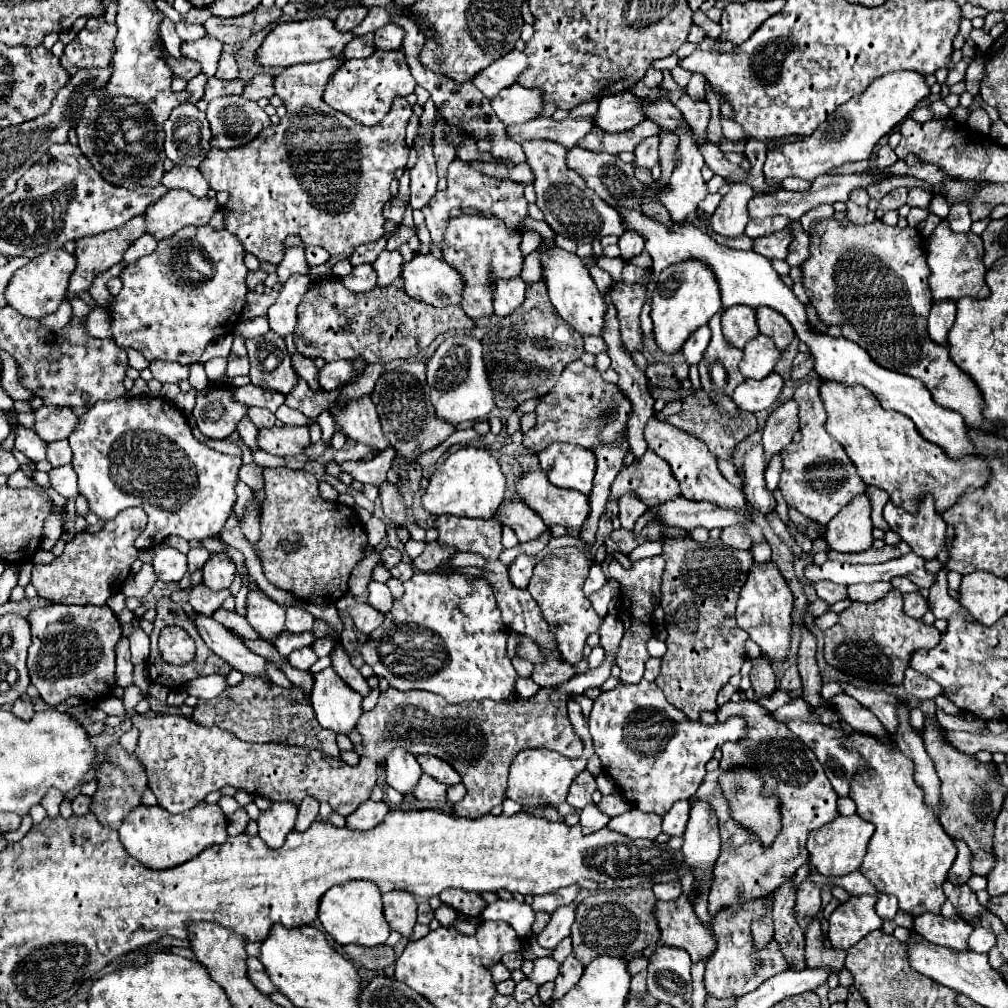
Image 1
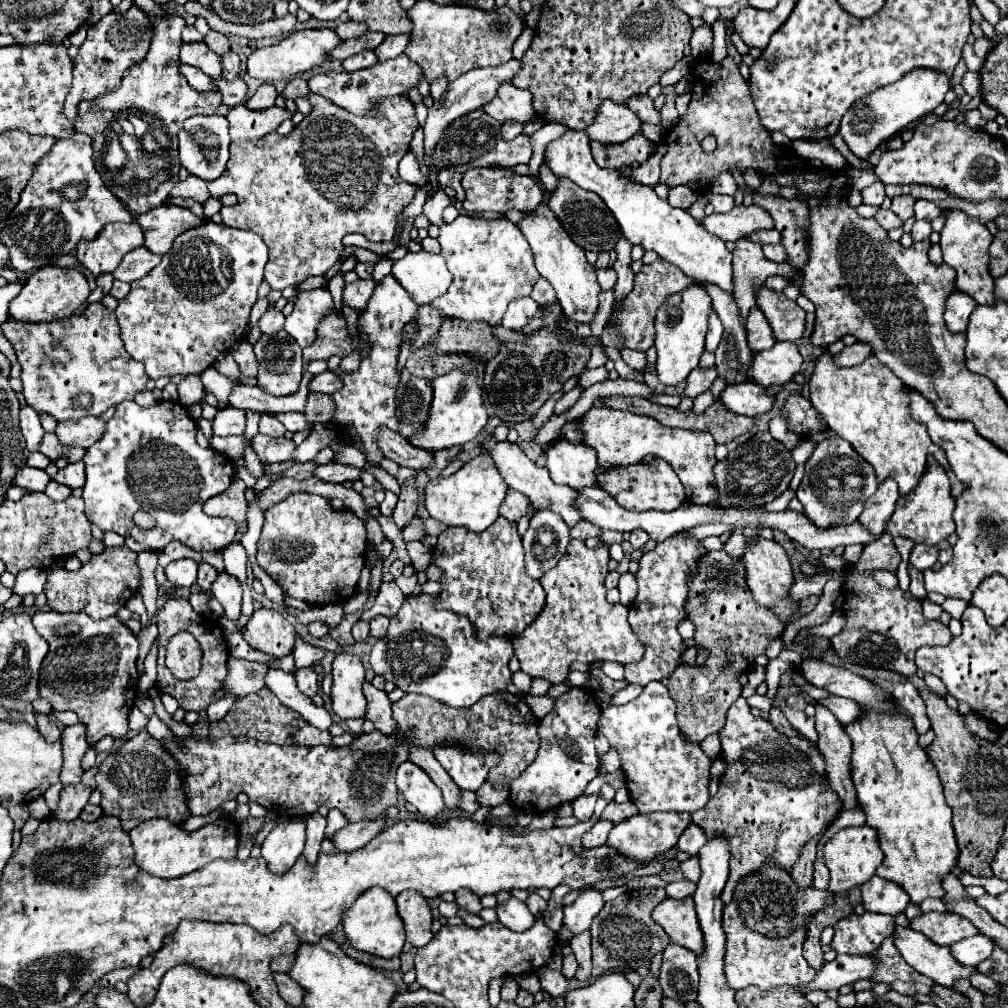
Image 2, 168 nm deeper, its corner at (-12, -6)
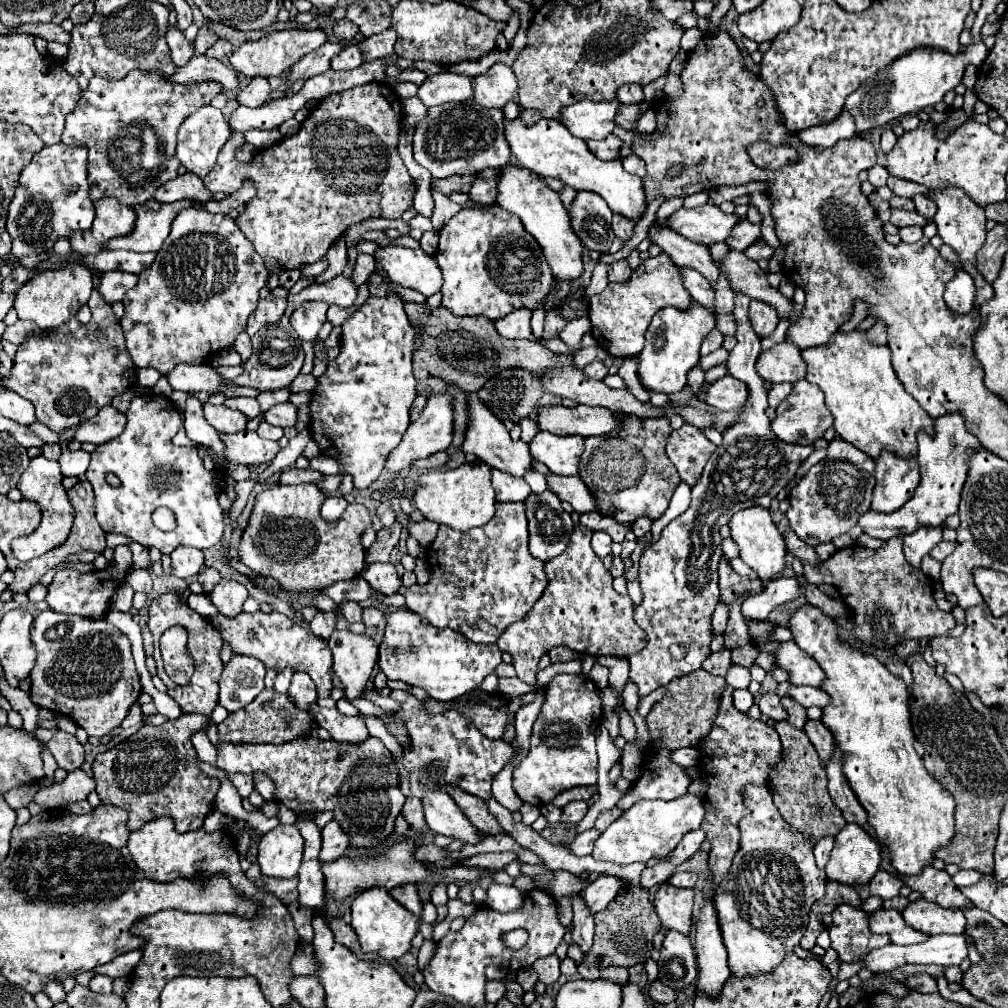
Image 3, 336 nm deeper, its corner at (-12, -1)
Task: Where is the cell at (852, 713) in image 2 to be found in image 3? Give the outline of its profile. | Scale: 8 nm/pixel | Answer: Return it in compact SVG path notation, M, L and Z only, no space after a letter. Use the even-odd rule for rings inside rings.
M790 686L788 696L798 700L806 708L810 708L810 706L826 708L830 702L830 696L822 688L812 688L812 686Z

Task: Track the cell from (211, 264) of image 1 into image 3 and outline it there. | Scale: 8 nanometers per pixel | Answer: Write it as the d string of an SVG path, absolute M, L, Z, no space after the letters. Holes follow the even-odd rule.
M186 208L172 222L172 232L156 254L152 266L138 274L138 284L124 296L124 316L120 320L126 348L138 368L154 368L168 374L176 364L204 364L216 352L234 344L236 336L246 330L246 320L258 304L258 294L268 282L268 270L256 254L256 248L234 220L226 214L210 214L206 210Z

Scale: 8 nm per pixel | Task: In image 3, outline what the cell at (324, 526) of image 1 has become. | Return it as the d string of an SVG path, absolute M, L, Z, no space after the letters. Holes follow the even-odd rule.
M298 484L298 486L276 486L272 490L262 492L256 498L254 512L250 516L250 524L244 530L240 542L240 560L258 574L266 574L276 578L286 590L304 590L304 592L320 592L340 580L352 580L362 574L366 568L364 548L360 544L360 536L364 530L372 526L372 518L366 506L350 504L340 520L326 522L320 516L320 506L326 500L324 492L314 484Z

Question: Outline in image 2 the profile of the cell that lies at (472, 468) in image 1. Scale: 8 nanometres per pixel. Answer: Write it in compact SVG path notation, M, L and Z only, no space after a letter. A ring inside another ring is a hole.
M482 453L474 457L472 461L464 463L460 471L456 471L450 477L438 477L428 481L424 491L424 505L432 519L448 525L448 527L466 527L470 531L484 531L498 519L500 503L506 495L508 485L496 471L492 459Z

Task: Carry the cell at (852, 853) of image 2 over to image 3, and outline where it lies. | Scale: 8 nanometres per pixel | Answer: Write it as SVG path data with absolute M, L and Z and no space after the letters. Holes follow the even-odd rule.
M846 824L834 836L834 850L826 864L828 880L840 884L868 884L880 870L880 844L856 824Z

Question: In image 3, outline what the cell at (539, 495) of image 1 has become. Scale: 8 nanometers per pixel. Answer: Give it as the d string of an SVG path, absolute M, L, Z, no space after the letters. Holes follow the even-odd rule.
M476 394L470 398L470 424L468 424L466 440L462 444L462 452L474 454L478 460L486 462L490 468L508 472L516 478L524 478L526 472L532 470L532 466L530 466L532 456L528 452L528 444L522 440L512 440L508 430L504 428L504 424L478 400Z

